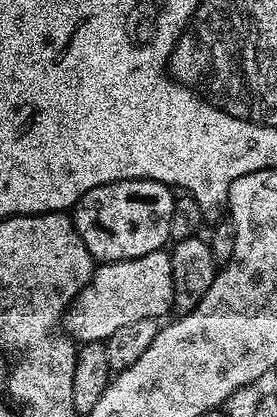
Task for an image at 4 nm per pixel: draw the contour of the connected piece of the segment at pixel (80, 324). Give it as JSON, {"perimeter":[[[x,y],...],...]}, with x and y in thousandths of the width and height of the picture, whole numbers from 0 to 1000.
{"perimeter":[[[599,600],[523,607],[523,616],[495,616],[466,626],[419,631],[357,631],[329,657],[321,683],[292,693],[292,703],[242,739],[227,758],[224,782],[238,801],[274,825],[372,823],[422,789],[451,789],[480,779],[480,770],[527,765],[585,767],[585,755],[625,736],[625,645],[617,614]]]}

